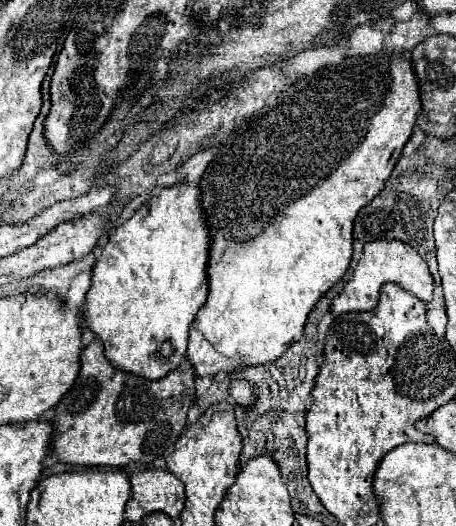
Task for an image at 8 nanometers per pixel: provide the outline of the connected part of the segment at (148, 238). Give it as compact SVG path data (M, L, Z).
M174 184L162 188L158 196L152 196L148 204L138 208L132 218L114 228L114 236L108 238L102 248L100 260L92 270L92 286L86 292L84 324L102 342L108 362L134 376L158 380L176 370L186 354L188 328L206 302L206 256L208 256L208 230L200 208L198 184Z

